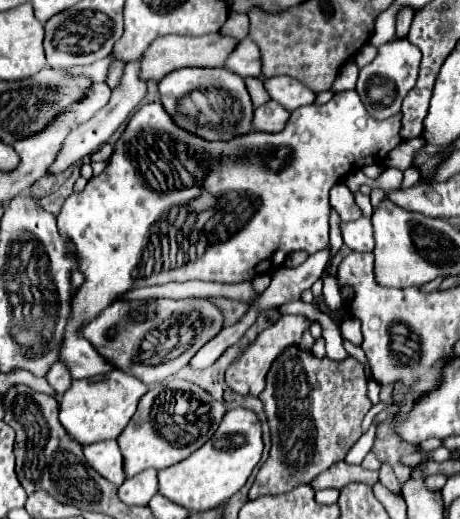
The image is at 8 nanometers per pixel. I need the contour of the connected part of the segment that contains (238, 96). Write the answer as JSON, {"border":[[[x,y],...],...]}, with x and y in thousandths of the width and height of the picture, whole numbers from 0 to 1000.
{"border":[[[398,131],[363,143],[346,158],[346,193],[376,235],[441,270],[507,270],[554,254],[550,200],[533,158],[493,131]]]}

